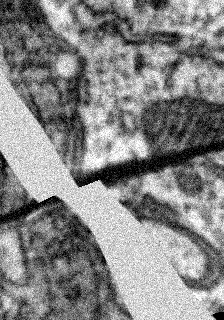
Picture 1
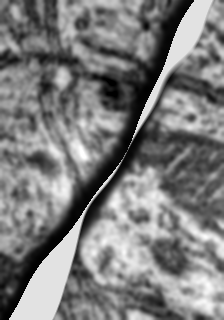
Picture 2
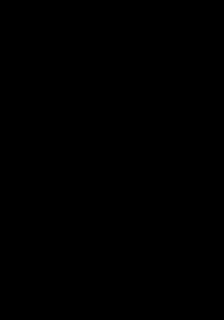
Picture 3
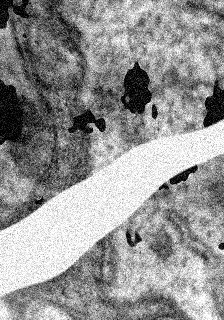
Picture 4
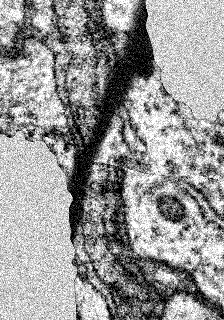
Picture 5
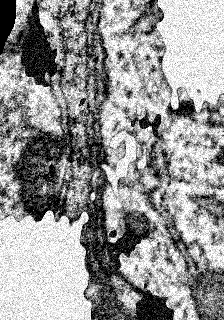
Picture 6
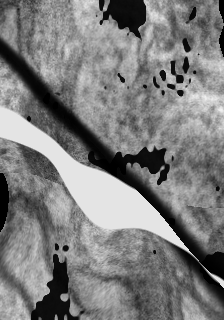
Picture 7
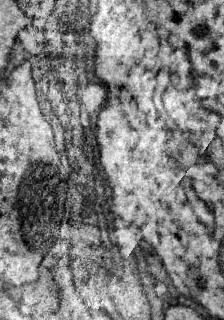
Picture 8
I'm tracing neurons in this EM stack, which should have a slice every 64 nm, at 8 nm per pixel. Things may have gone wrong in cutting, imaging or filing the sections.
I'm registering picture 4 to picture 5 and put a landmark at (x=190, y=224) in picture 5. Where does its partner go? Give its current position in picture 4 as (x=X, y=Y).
(x=171, y=250)

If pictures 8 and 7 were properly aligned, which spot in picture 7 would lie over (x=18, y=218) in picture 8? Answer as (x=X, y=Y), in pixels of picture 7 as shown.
(x=23, y=154)

